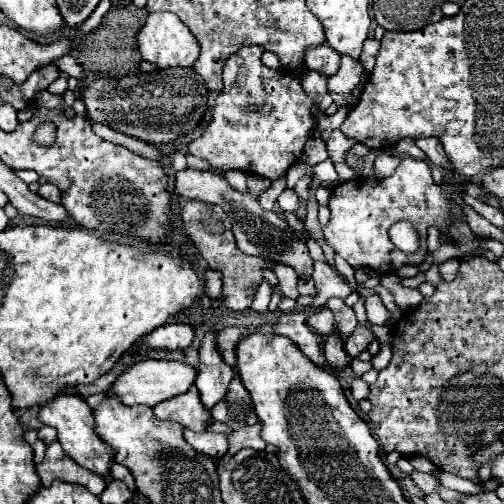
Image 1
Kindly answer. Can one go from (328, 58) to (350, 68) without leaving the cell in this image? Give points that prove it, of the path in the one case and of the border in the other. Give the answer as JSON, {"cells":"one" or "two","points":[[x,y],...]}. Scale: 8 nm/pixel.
{"cells":"two","points":[[329,78],[338,70],[341,61],[341,54]]}

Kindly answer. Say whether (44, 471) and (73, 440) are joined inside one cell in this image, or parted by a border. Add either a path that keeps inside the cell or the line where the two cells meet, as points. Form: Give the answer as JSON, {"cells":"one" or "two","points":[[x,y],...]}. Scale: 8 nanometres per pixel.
{"cells":"two","points":[[57,440],[64,448],[64,451],[78,465],[98,473],[98,475],[108,477]]}

